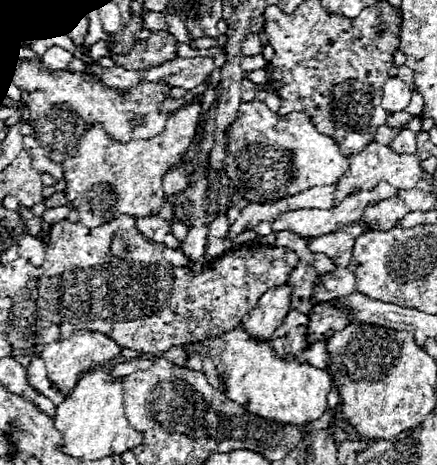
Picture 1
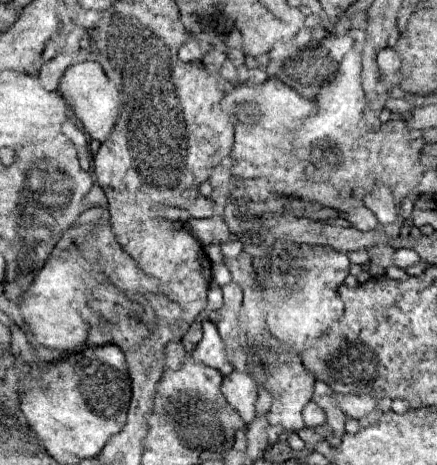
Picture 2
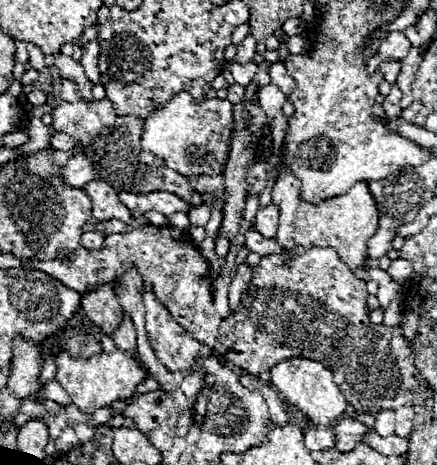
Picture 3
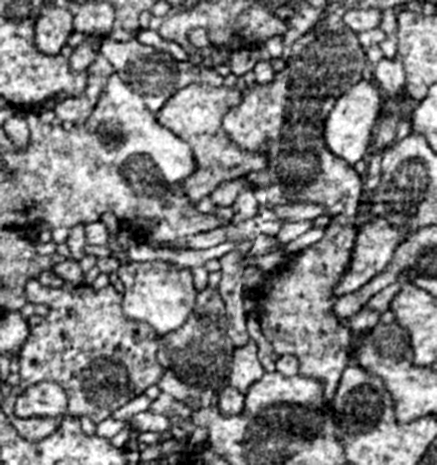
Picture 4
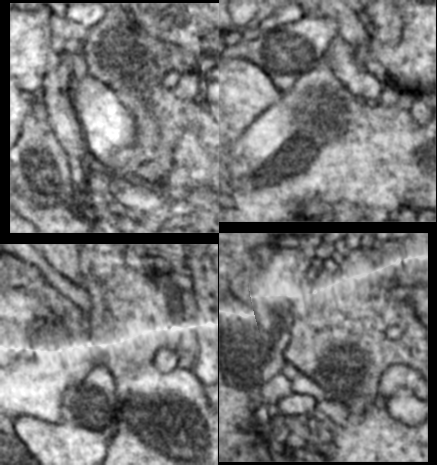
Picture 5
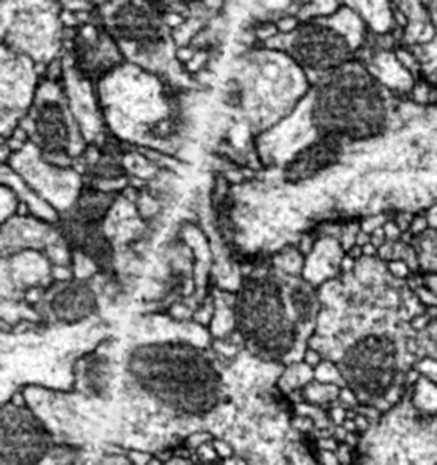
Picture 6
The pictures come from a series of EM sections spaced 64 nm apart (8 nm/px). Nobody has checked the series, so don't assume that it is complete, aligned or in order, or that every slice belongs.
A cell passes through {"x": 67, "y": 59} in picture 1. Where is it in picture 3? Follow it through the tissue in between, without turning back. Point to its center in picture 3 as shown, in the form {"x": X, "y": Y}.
{"x": 435, "y": 121}

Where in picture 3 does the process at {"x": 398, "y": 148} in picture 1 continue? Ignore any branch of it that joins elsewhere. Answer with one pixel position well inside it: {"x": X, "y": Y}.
{"x": 70, "y": 91}

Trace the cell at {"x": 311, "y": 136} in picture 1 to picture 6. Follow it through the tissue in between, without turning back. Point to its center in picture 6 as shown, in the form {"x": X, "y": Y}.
{"x": 324, "y": 263}

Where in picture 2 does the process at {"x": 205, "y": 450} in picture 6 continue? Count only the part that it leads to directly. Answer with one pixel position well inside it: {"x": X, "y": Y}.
{"x": 237, "y": 459}

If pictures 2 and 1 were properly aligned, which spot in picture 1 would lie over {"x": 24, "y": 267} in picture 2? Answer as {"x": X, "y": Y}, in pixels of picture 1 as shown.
{"x": 246, "y": 428}

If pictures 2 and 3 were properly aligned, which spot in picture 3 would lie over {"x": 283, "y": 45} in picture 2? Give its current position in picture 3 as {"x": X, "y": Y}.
{"x": 416, "y": 224}

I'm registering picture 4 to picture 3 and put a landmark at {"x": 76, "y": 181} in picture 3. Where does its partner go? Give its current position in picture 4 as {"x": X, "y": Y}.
{"x": 237, "y": 406}

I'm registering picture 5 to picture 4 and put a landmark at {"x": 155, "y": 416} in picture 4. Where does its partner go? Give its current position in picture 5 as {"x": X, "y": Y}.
{"x": 291, "y": 398}

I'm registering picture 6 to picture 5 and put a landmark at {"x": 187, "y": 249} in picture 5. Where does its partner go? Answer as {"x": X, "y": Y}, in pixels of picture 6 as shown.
{"x": 215, "y": 201}

